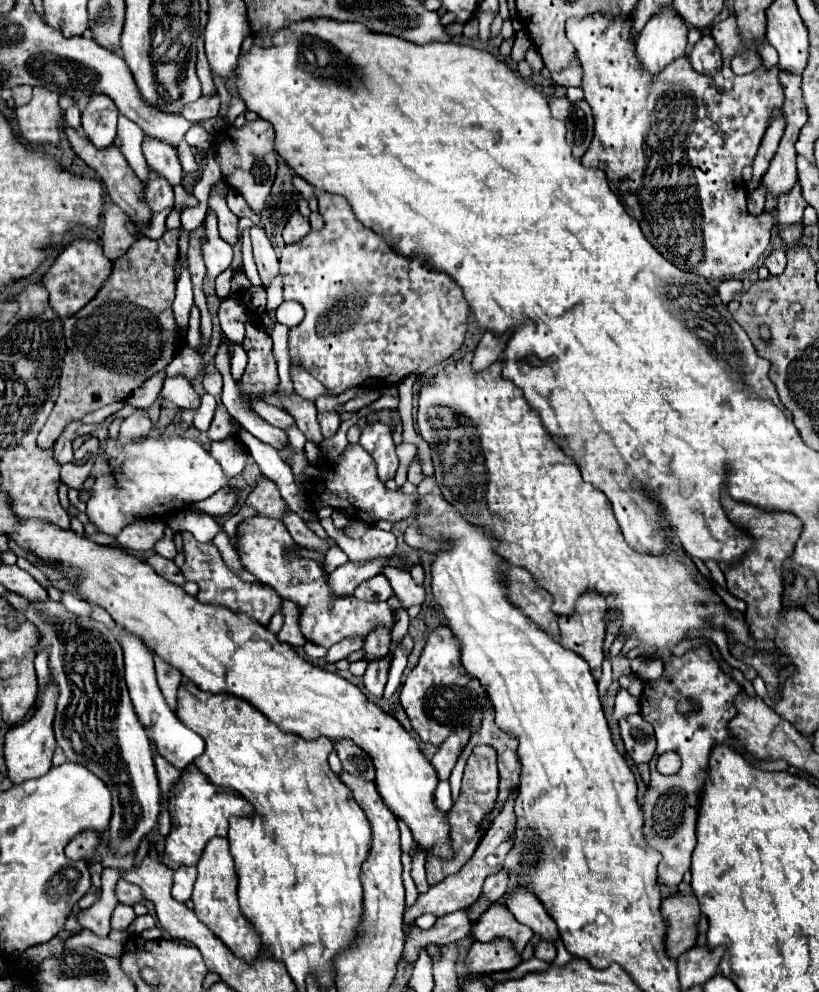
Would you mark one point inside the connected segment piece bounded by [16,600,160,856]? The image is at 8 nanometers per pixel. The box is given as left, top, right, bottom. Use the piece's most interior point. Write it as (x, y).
(96, 726)

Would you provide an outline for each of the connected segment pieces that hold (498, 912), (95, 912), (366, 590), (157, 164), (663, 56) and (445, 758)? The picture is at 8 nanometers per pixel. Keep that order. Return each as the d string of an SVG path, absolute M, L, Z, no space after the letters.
M492 904L480 916L474 934L480 942L490 942L494 938L508 938L514 944L516 952L522 952L534 932L524 924L520 924L504 906Z
M104 868L100 900L78 914L78 922L82 924L82 928L92 930L100 938L106 938L110 932L110 916L118 904L114 888L116 888L116 882L120 880L120 874L122 872L118 872L116 868Z
M378 574L378 576L372 576L370 580L364 580L356 590L354 590L354 596L360 598L360 600L366 600L366 602L376 602L376 600L388 600L392 596L392 588L390 588L390 582Z
M146 138L142 144L142 150L144 150L148 166L158 176L164 176L170 186L182 184L182 166L180 166L178 154L172 146L158 142L158 140L152 140L152 138Z
M664 8L652 16L636 38L636 58L642 62L642 68L654 78L662 68L686 56L686 34L688 28L680 16L676 16L674 8Z
M468 730L452 732L452 734L446 738L446 742L440 746L440 750L434 754L432 766L436 768L440 780L448 780L448 776L450 776L450 772L452 772L452 768L454 768L458 756L460 756L462 748L466 746L468 738L470 738L470 732L468 732Z

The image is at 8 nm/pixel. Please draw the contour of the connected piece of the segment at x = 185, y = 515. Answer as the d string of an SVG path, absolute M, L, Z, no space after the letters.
M188 508L182 512L182 518L172 518L170 522L170 528L176 532L176 530L188 530L196 536L198 542L210 542L218 532L220 532L220 526L216 524L216 520L208 514L202 514L194 508Z

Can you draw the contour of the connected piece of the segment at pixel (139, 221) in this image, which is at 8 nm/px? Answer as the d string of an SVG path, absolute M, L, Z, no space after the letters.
M66 126L66 136L68 136L70 146L74 148L74 152L76 152L90 168L96 170L96 174L98 174L98 178L104 182L104 188L106 188L108 196L112 198L112 202L118 204L118 206L130 216L130 220L134 222L134 226L140 228L140 226L150 224L152 212L150 212L150 206L146 206L146 200L144 200L144 184L138 180L138 176L134 174L134 170L128 166L126 158L124 158L122 152L118 150L118 146L112 144L112 146L100 150L100 148L96 148L88 138L80 136L78 132L70 130L68 126Z

